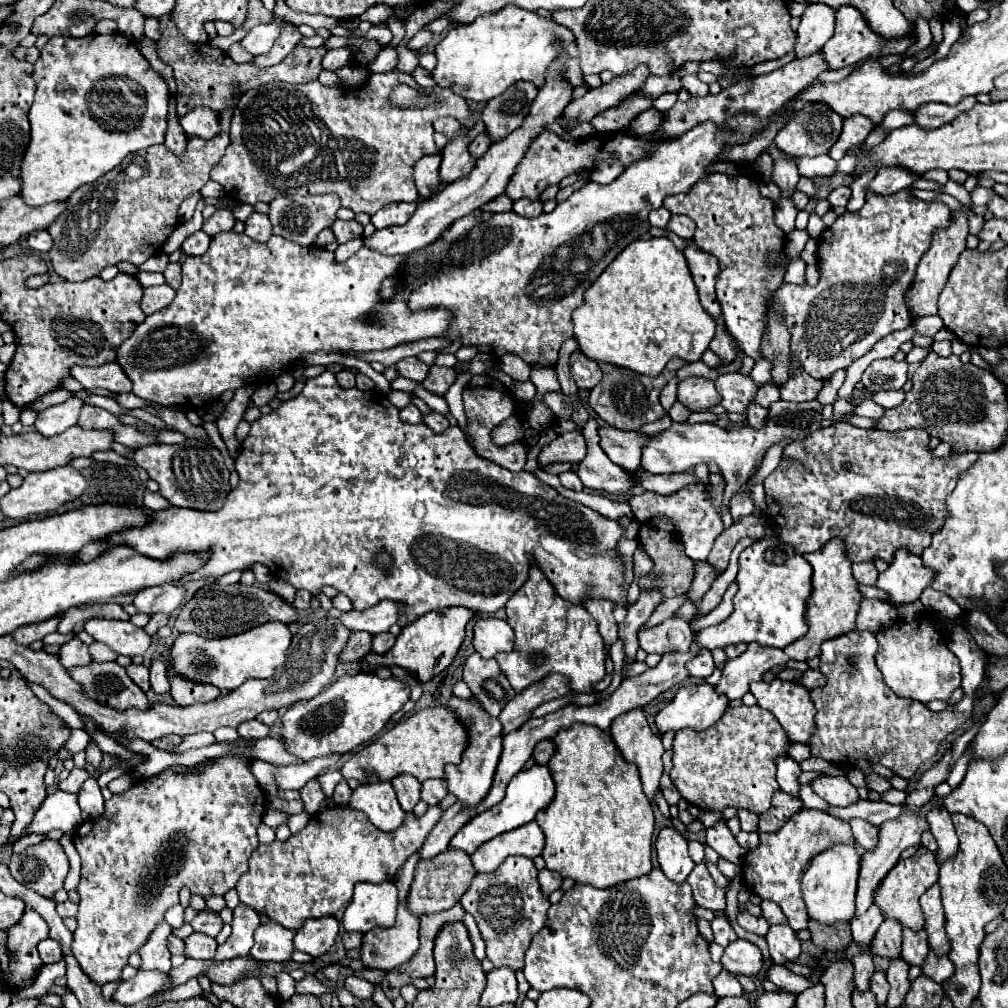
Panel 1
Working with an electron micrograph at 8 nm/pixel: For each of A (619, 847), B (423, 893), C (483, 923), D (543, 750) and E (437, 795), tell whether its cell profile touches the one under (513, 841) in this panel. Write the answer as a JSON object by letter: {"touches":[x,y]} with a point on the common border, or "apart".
{"A":{"touches":[542,833]},"B":{"touches":[472,864]},"C":{"touches":[503,861]},"D":"apart","E":"apart"}

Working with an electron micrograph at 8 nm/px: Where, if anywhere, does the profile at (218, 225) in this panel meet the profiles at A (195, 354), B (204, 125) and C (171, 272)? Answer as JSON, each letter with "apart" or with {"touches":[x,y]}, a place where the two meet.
{"A":{"touches":[221,232]},"B":"apart","C":"apart"}

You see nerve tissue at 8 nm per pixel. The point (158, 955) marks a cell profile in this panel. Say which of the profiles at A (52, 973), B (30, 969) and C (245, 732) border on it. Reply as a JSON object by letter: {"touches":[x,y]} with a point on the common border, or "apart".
{"A":"apart","B":"apart","C":"apart"}

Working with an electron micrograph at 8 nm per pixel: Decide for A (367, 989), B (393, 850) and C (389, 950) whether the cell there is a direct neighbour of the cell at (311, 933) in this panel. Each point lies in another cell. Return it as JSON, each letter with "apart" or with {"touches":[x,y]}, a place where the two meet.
{"A":"apart","B":{"touches":[313,918]},"C":"apart"}

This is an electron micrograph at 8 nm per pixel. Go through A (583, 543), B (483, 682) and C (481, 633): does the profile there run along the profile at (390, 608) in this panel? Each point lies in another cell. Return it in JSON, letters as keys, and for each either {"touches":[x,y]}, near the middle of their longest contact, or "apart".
{"A":{"touches":[379,602]},"B":"apart","C":"apart"}

